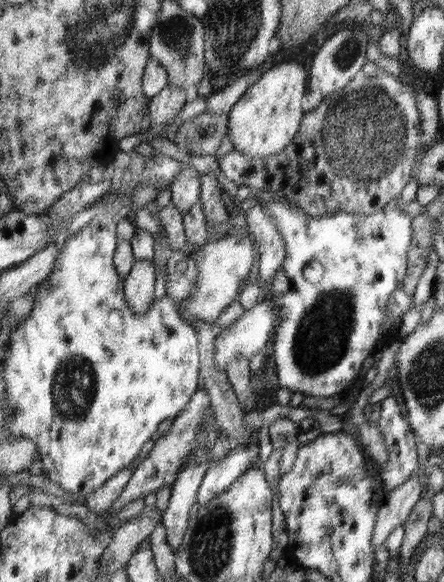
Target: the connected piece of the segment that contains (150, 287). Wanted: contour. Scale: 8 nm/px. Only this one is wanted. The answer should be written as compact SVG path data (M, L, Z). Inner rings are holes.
M141 259L135 261L133 269L124 280L125 299L135 311L136 316L144 316L155 303L155 280L157 268L153 261Z

